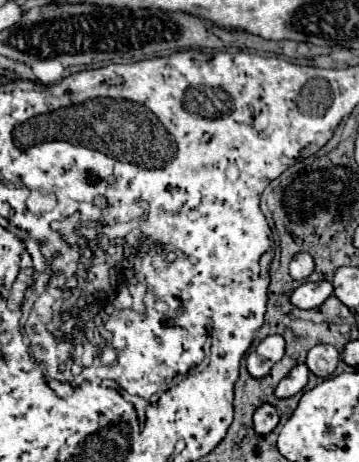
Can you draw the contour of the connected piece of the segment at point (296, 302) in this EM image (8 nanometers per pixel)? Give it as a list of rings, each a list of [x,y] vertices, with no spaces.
[[[325,280],[321,282],[305,282],[291,294],[291,304],[301,310],[311,310],[321,306],[333,292],[333,286]]]

